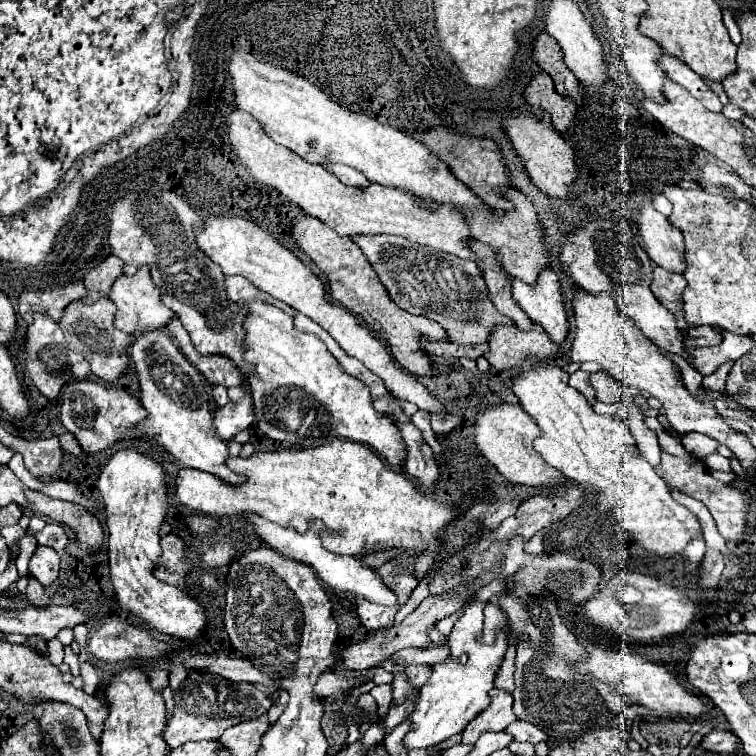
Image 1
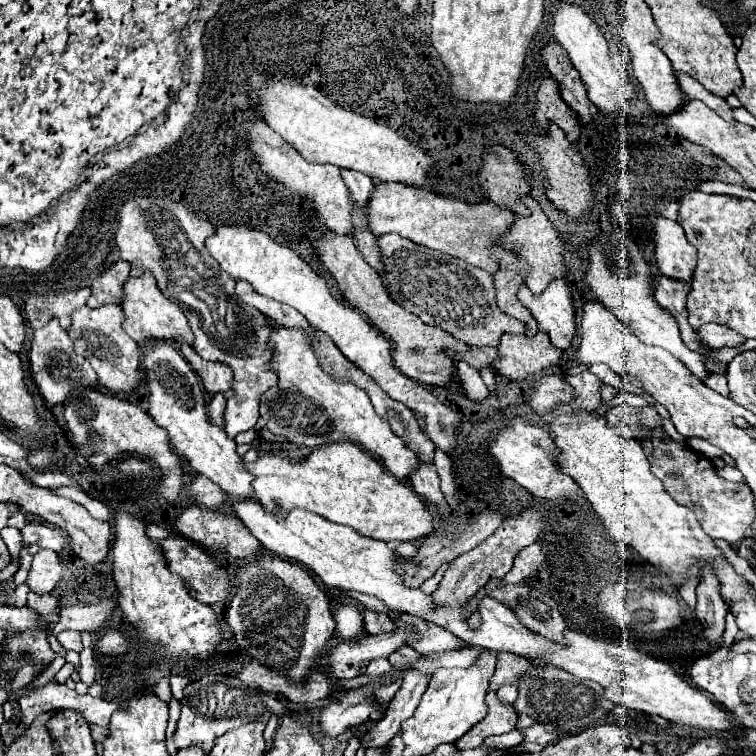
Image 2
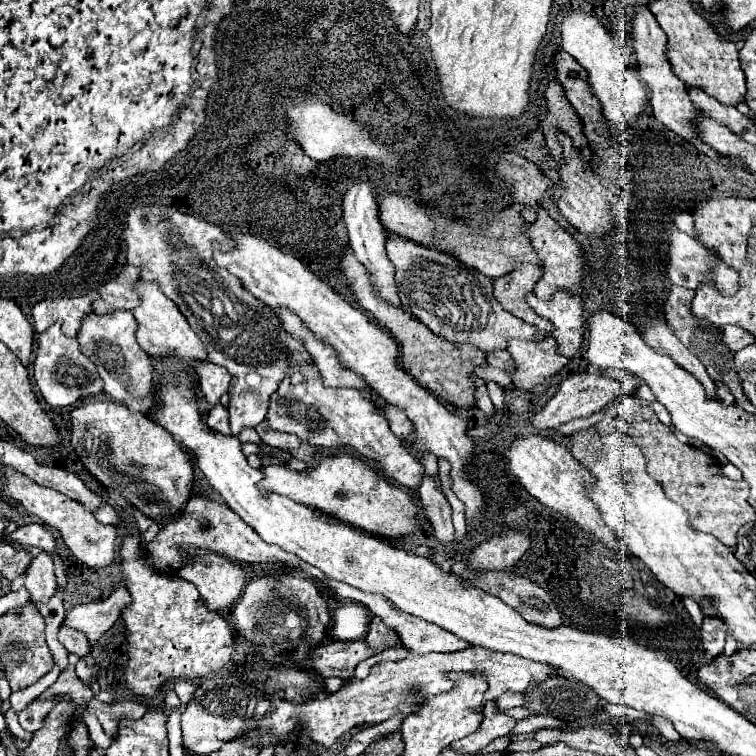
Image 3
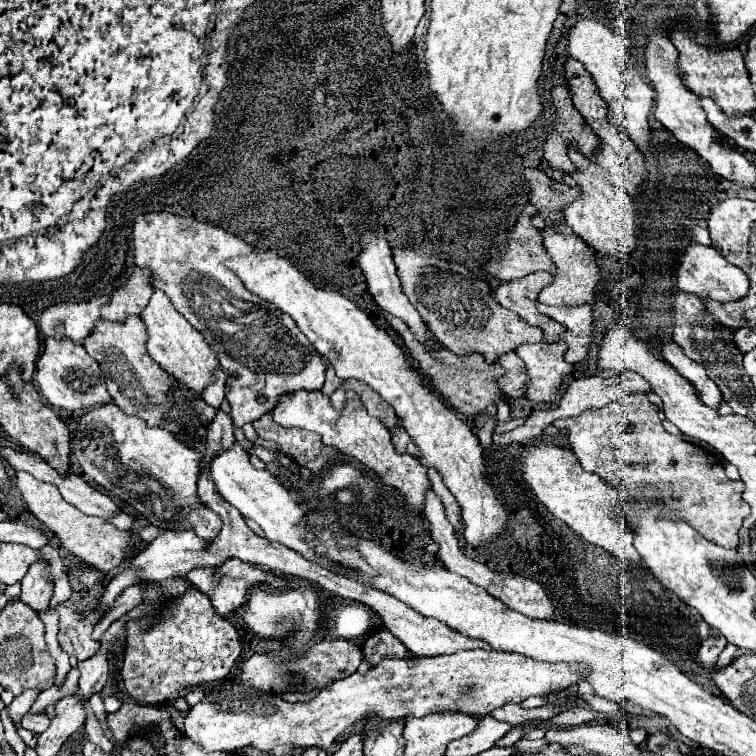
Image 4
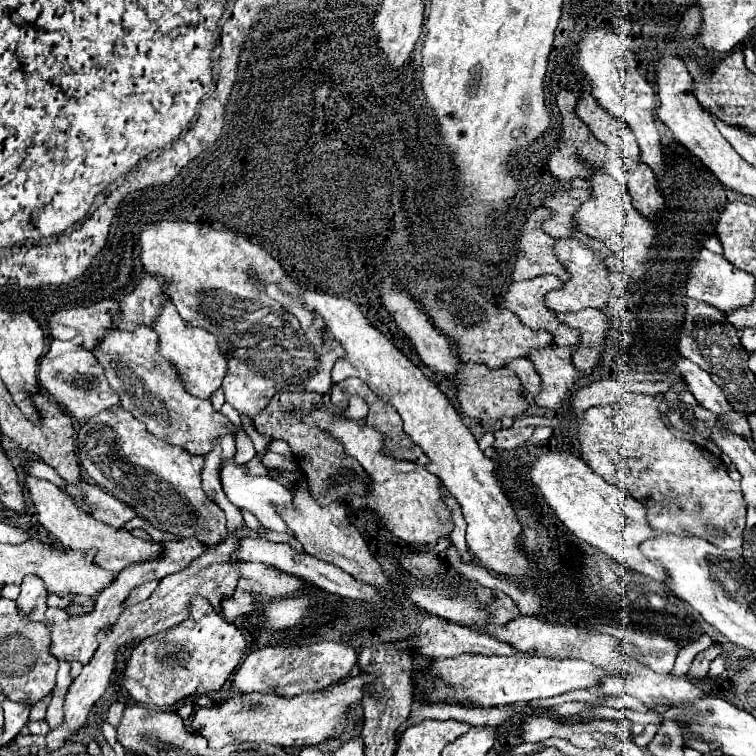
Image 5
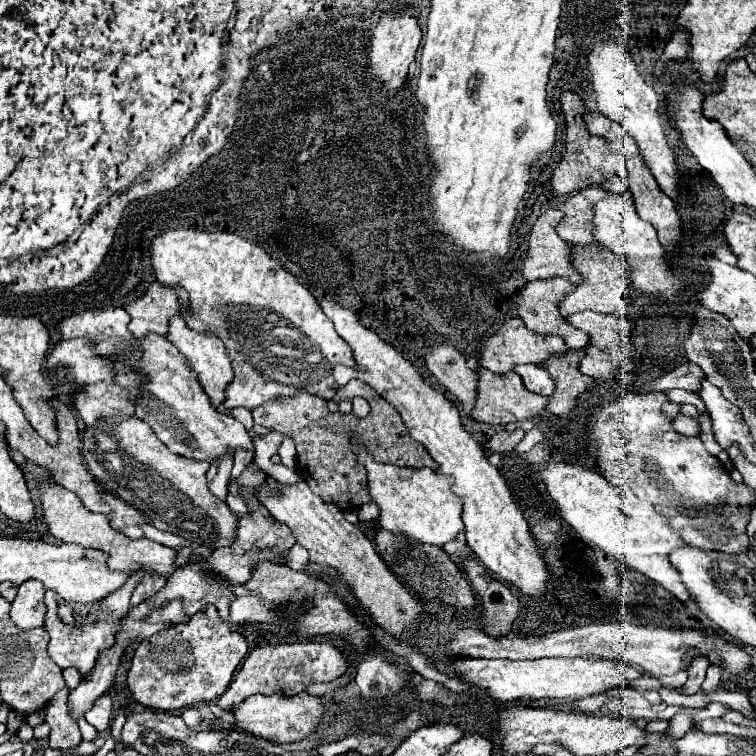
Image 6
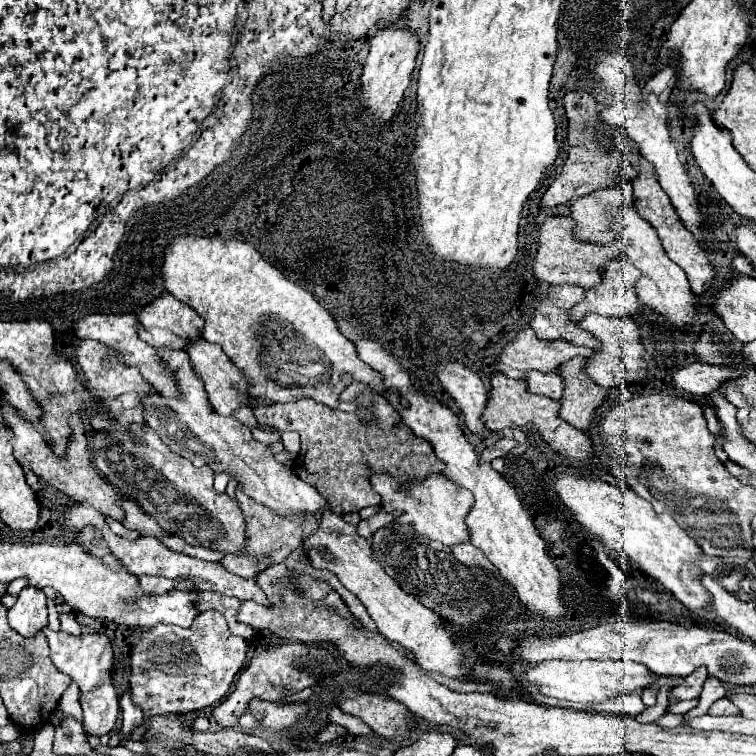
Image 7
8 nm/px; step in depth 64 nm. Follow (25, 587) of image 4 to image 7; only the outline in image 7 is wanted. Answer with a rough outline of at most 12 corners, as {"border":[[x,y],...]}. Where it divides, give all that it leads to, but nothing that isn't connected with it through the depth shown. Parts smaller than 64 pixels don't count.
{"border":[[22,588],[8,622],[26,638],[48,624],[44,592]]}

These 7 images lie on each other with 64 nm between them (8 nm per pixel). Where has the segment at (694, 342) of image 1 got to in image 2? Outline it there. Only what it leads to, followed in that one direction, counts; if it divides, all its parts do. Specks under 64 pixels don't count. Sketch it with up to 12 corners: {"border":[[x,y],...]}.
{"border":[[720,324],[696,330],[700,344],[710,348],[738,346],[744,336]]}

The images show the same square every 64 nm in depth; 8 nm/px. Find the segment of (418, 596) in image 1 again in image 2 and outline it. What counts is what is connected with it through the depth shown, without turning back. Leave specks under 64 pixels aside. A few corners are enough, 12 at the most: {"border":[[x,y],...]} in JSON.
{"border":[[442,564],[436,574],[421,585],[422,591],[432,594],[450,566]]}

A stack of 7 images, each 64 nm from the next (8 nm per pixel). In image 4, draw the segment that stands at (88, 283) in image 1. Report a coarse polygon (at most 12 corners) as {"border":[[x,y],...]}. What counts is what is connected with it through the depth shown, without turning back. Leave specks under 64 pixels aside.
{"border":[[136,266],[126,284],[110,292],[100,308],[104,320],[138,316],[152,286],[146,268]]}

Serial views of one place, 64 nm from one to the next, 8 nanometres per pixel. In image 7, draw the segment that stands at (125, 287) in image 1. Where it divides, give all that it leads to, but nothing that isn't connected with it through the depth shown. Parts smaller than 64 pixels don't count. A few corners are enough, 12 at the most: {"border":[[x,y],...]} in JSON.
{"border":[[190,340],[186,354],[222,416],[248,404],[244,374],[220,344]]}

